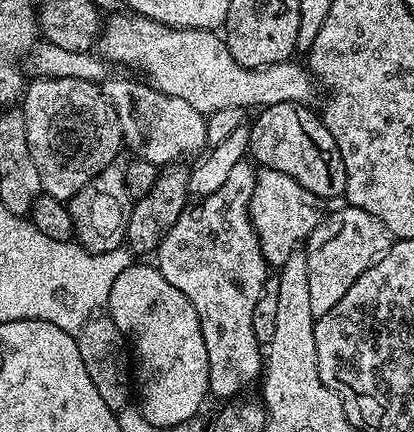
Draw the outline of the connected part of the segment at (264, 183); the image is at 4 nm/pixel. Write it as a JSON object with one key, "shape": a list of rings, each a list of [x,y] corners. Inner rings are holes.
{"shape":[[[261,168],[257,172],[256,186],[254,195],[250,199],[248,214],[252,216],[252,226],[256,228],[256,233],[260,237],[260,253],[269,266],[284,265],[286,259],[290,259],[292,252],[307,242],[309,235],[316,230],[322,220],[320,205],[322,205],[321,198],[306,191],[306,187],[302,187],[302,183],[294,183],[294,179],[290,179],[290,175],[282,175],[282,171],[266,168]]]}

